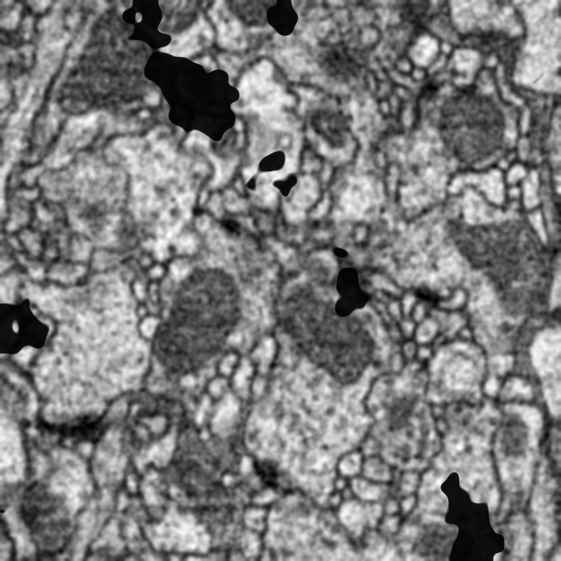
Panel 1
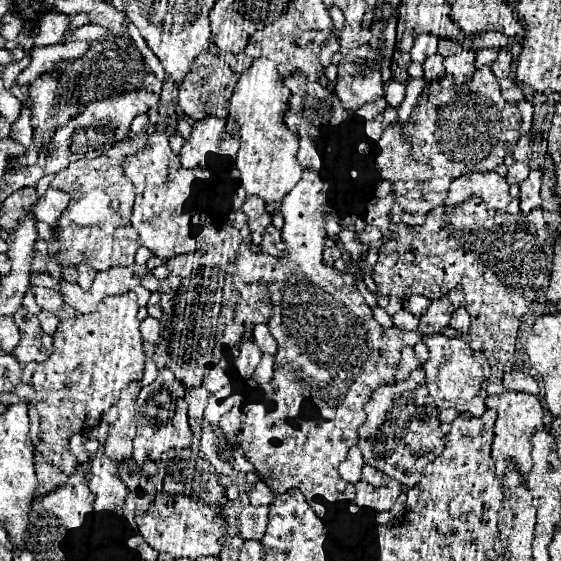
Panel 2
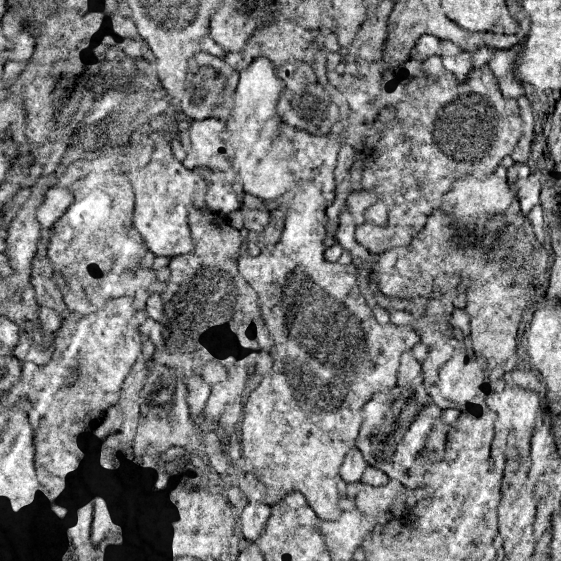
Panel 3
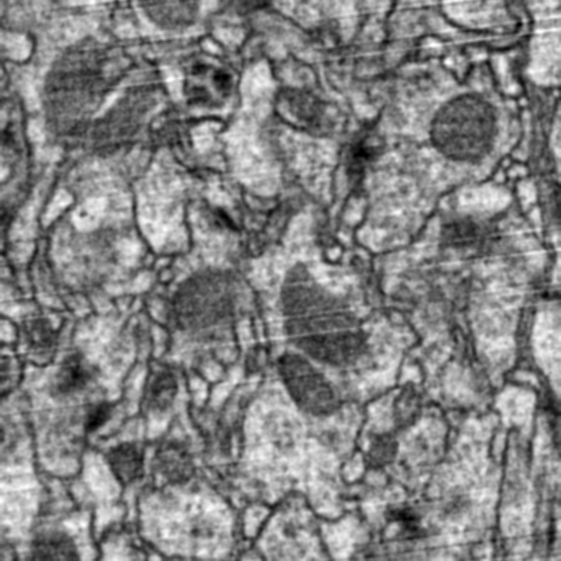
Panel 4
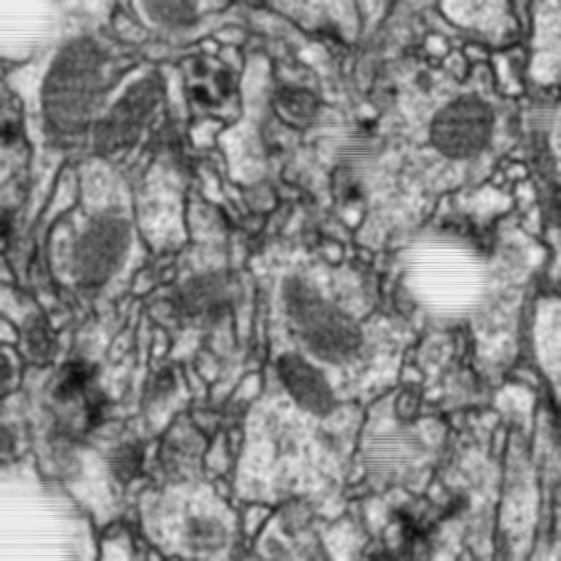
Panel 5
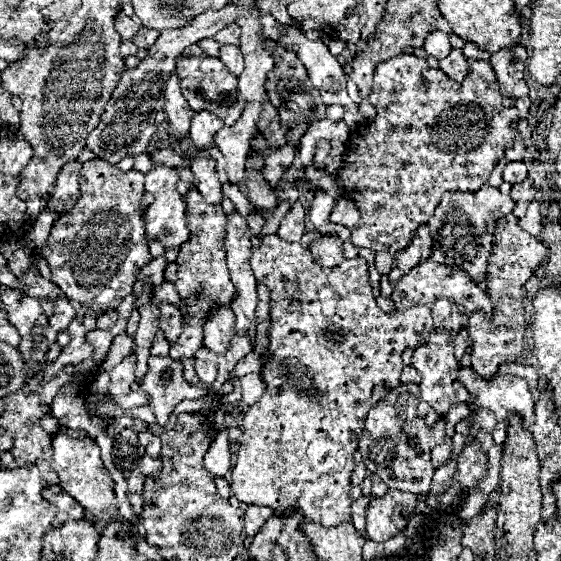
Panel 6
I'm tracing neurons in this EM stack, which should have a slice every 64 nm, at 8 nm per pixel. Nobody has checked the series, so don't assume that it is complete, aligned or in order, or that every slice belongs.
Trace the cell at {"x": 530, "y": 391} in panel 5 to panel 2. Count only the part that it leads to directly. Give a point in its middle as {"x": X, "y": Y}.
{"x": 519, "y": 415}

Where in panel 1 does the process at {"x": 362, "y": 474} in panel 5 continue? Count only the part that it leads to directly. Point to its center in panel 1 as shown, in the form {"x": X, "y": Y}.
{"x": 350, "y": 466}

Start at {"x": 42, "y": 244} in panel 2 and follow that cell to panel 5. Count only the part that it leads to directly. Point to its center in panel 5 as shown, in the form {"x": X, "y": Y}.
{"x": 39, "y": 280}

